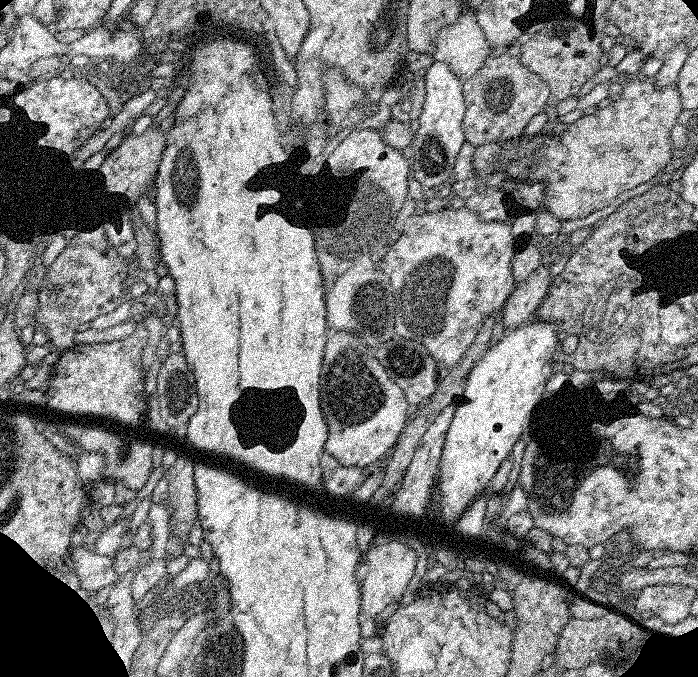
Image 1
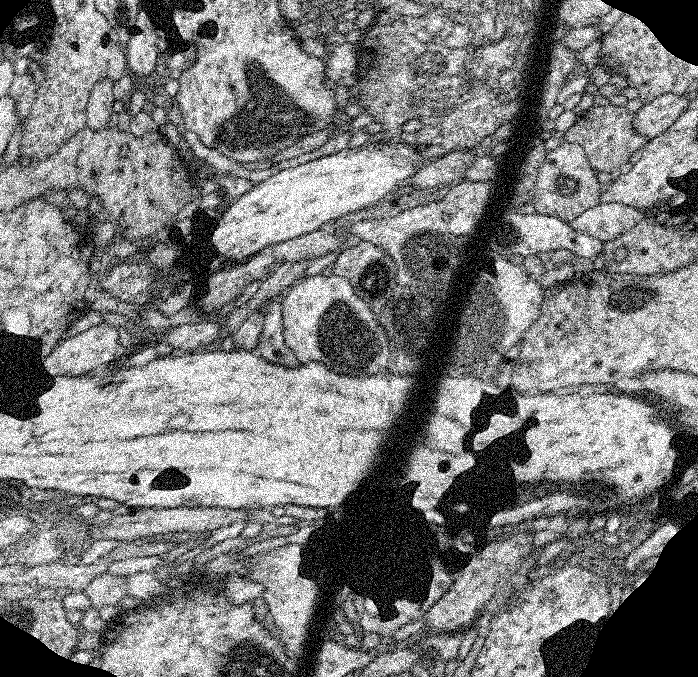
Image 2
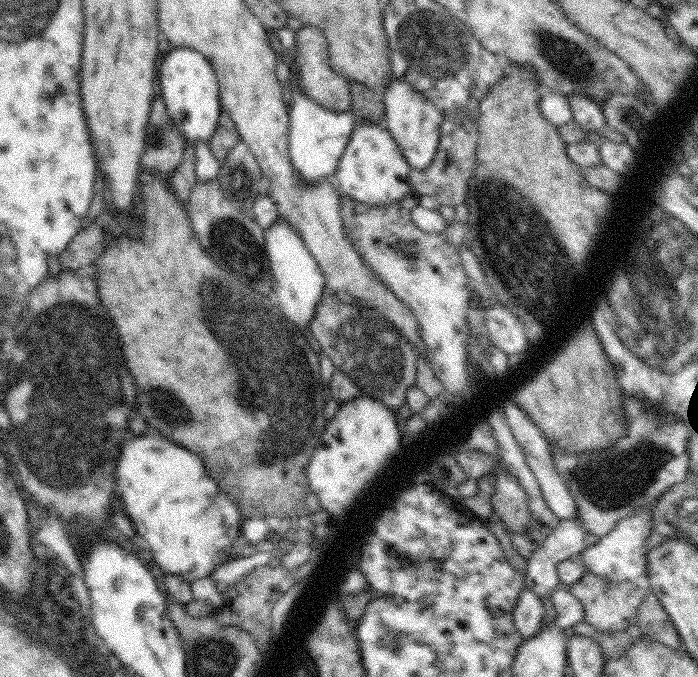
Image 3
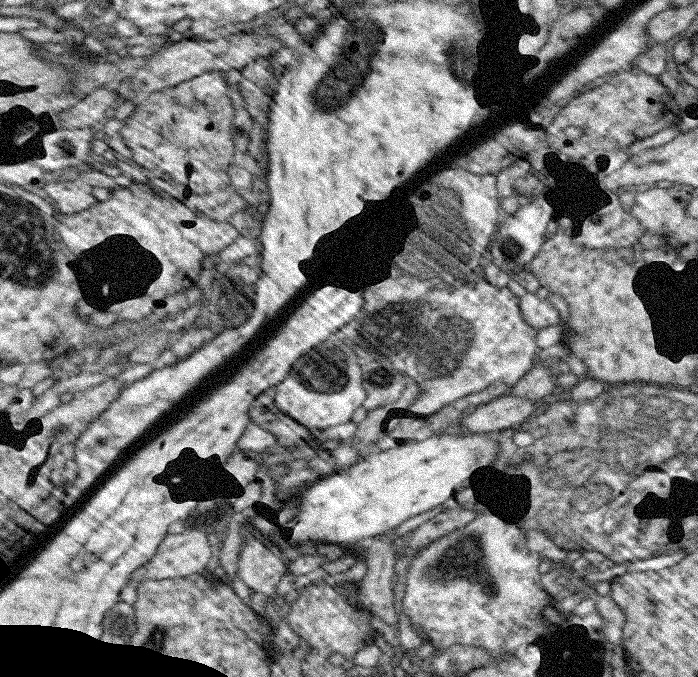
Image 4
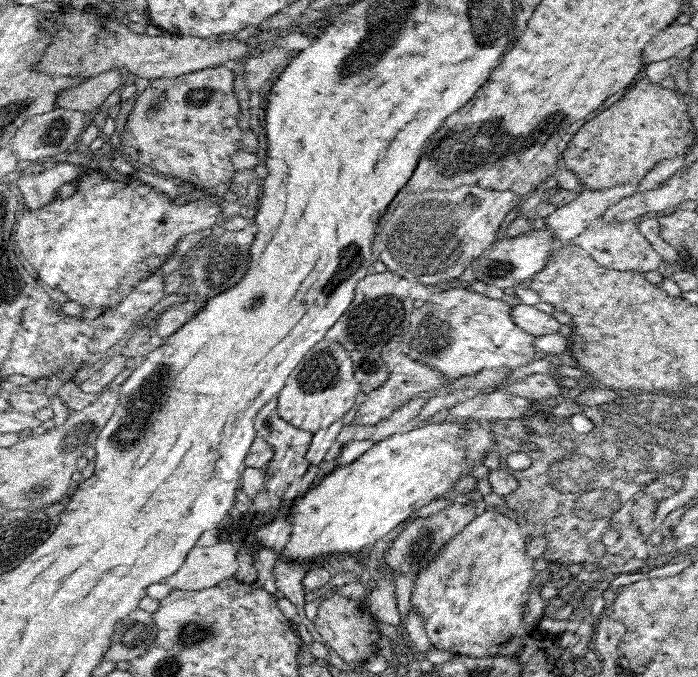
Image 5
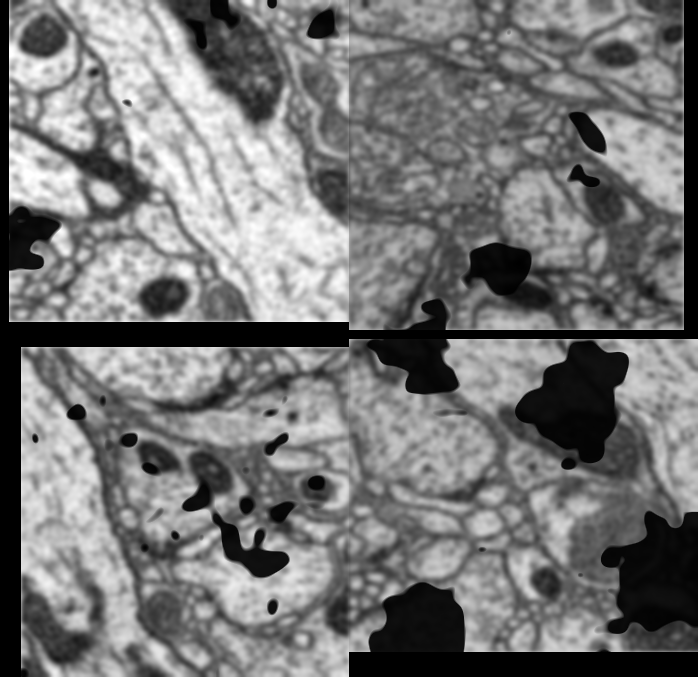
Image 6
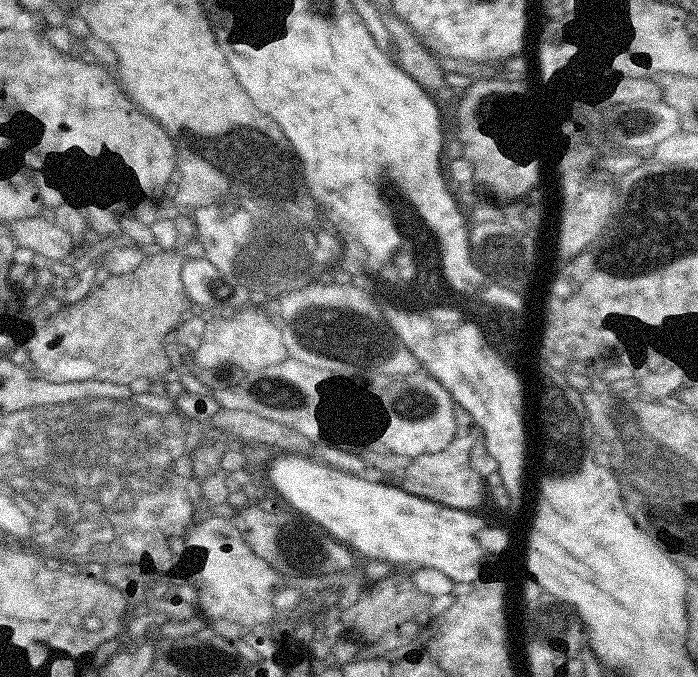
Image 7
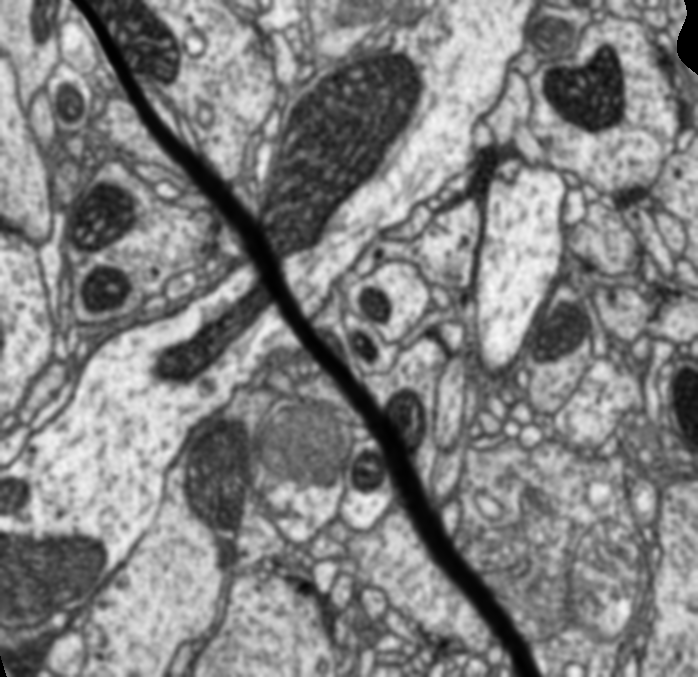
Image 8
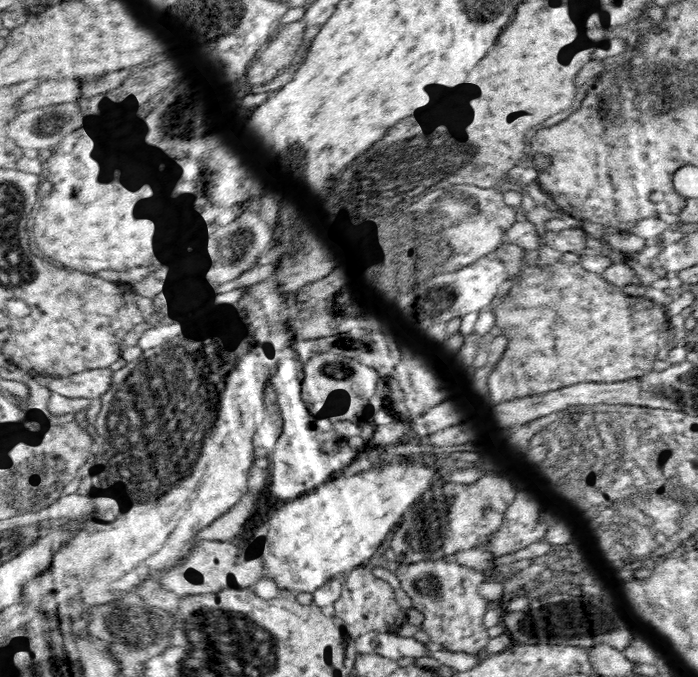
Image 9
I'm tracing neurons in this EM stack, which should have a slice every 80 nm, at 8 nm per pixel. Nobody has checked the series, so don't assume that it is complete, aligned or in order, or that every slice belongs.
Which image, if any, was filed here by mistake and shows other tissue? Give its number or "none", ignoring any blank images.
3

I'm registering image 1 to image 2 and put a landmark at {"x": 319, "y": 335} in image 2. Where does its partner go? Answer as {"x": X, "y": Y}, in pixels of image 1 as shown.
{"x": 351, "y": 424}

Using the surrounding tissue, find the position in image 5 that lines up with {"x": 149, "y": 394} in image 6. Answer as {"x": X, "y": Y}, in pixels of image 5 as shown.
{"x": 206, "y": 30}

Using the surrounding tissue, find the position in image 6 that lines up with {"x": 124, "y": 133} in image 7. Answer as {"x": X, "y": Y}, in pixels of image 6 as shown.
{"x": 443, "y": 432}

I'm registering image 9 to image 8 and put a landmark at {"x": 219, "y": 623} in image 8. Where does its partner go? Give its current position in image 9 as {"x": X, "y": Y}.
{"x": 577, "y": 112}

